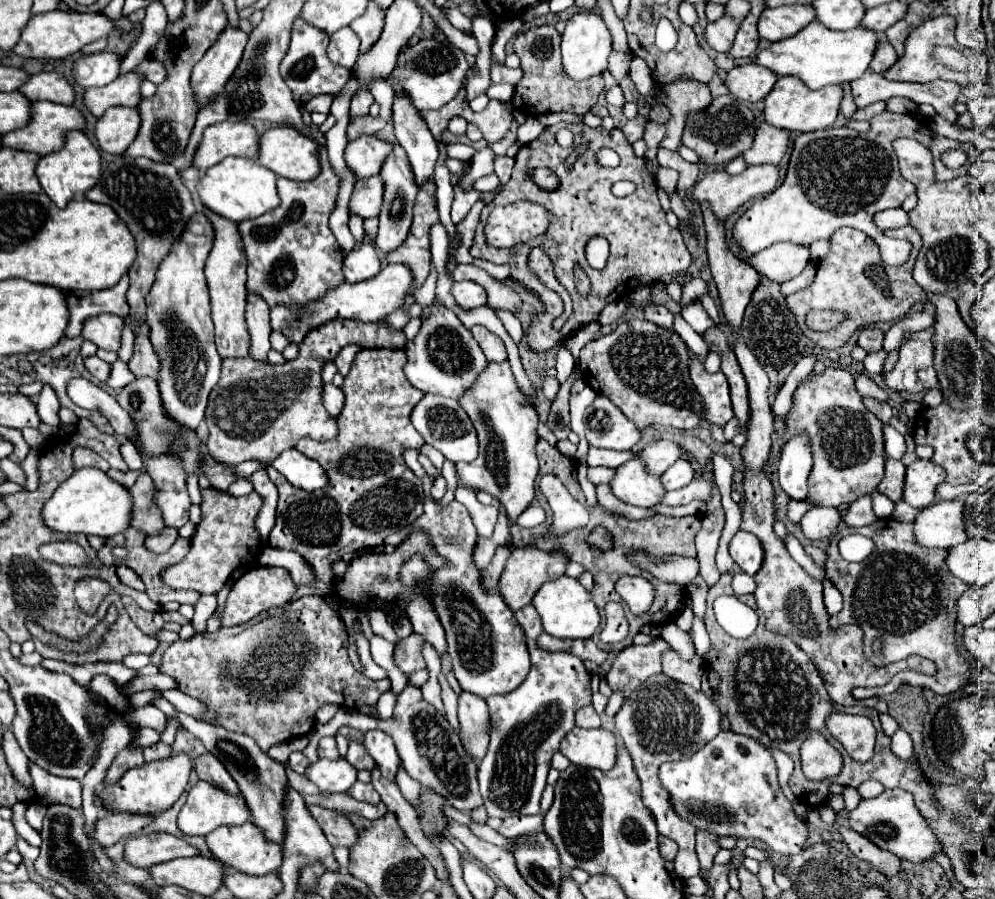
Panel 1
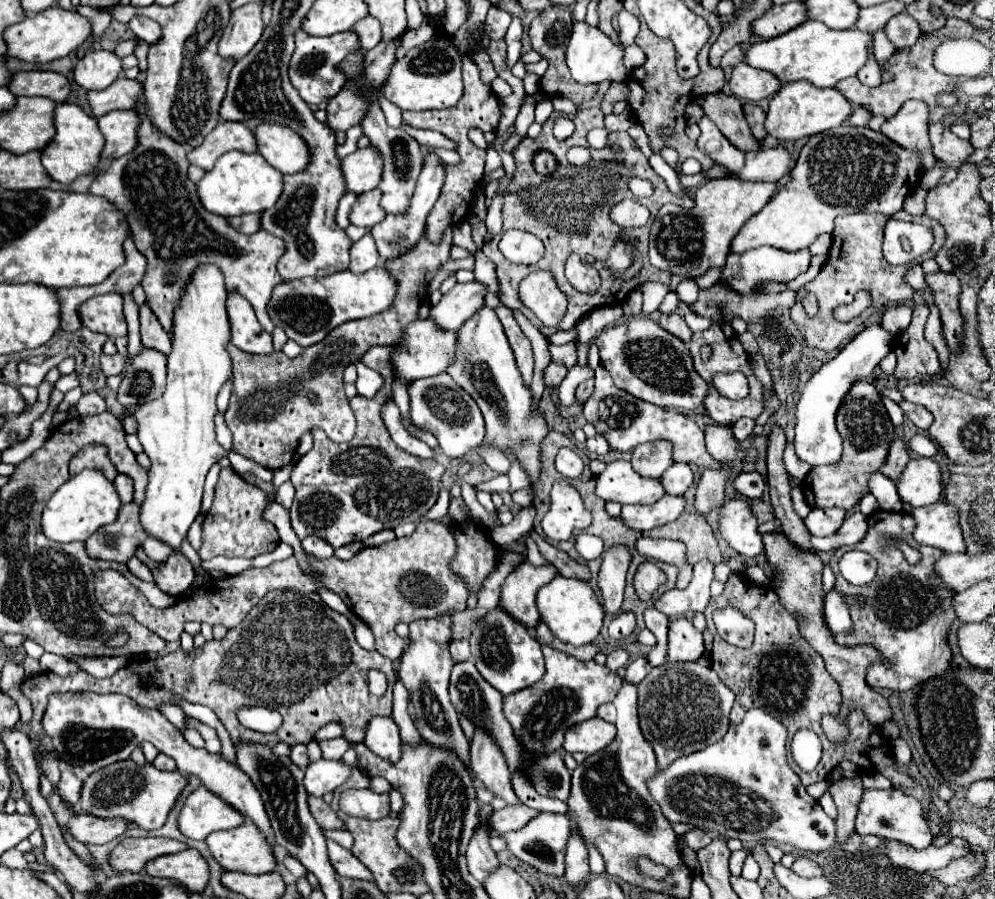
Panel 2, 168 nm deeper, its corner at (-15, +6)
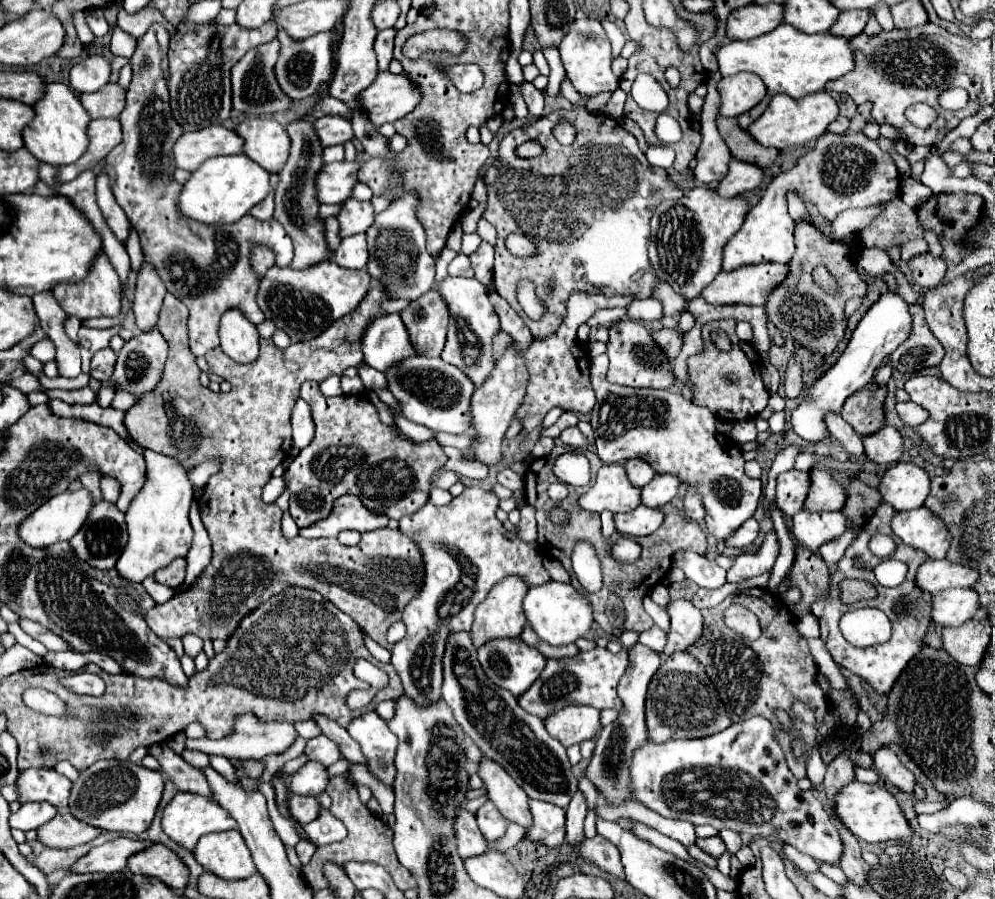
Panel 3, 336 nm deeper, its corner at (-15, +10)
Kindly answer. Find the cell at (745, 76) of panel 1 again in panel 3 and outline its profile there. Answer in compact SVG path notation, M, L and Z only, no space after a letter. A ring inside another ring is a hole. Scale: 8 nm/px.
M737 73L731 77L723 77L717 83L717 91L721 97L719 105L721 117L739 117L747 109L755 107L767 93L763 81L751 73Z

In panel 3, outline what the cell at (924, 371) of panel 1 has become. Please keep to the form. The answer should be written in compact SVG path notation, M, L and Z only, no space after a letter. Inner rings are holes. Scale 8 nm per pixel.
M913 305L911 315L913 315L913 331L909 339L891 353L891 365L903 375L913 375L923 369L937 367L943 359L943 345L929 331L923 307Z

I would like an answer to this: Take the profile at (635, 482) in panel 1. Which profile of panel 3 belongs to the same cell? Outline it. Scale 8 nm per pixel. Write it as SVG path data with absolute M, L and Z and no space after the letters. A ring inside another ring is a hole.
M603 465L595 477L593 487L577 499L579 507L591 513L611 511L627 513L639 507L641 489L627 481L623 465Z

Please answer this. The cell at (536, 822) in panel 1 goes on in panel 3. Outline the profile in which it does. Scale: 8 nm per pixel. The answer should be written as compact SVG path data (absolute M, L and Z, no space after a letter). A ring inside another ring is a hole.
M487 801L485 805L481 805L475 813L477 817L477 825L483 833L483 837L487 841L497 841L505 835L507 831L507 821L505 817L499 813L499 809L495 809L495 805L491 801Z

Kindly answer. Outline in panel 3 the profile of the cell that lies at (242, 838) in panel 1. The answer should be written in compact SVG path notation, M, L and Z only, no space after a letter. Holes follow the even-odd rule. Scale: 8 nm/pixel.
M223 831L201 837L193 855L205 871L227 881L247 879L257 873L239 831Z

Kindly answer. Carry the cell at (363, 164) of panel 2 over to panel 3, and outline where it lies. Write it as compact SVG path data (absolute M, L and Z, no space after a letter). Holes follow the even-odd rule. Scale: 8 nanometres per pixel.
M339 161L339 163L323 165L323 169L319 171L315 179L315 187L317 187L315 199L321 205L325 203L335 205L335 203L349 199L357 183L357 171L359 171L359 165L355 161L353 163Z

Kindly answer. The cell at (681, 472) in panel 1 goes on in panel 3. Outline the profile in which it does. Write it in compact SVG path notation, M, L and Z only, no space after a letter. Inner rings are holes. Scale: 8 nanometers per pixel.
M655 475L649 485L641 489L641 505L645 507L663 507L669 503L679 489L679 481L673 475Z

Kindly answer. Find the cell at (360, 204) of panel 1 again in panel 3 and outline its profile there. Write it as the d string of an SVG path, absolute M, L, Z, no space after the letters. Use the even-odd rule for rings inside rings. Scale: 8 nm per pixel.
M347 199L345 207L339 211L337 221L339 221L339 237L345 239L349 235L357 235L357 233L365 233L371 223L375 219L373 207L369 201L355 201L355 199Z

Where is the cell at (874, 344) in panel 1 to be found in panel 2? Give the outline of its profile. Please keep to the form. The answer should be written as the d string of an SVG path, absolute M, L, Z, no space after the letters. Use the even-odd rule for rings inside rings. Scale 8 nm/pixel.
M897 305L885 311L881 327L887 329L891 335L899 335L903 333L911 323L913 309L906 305Z

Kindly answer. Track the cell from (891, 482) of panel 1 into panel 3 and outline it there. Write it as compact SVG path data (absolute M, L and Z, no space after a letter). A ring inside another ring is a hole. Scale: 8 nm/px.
M885 425L883 429L879 429L879 433L871 433L871 437L861 437L861 439L867 459L875 463L881 465L897 463L903 453L903 437L895 427Z

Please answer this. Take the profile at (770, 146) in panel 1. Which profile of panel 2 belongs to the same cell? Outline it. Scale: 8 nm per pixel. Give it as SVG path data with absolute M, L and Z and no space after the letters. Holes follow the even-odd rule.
M775 145L745 155L745 167L739 177L745 181L779 181L789 171L791 155L783 145Z

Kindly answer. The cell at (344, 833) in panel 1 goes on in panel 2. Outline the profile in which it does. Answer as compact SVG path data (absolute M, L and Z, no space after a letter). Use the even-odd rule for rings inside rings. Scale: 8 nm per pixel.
M309 797L309 809L315 817L315 821L321 825L321 829L345 829L343 821L339 821L339 817L335 815L335 811L319 797Z

